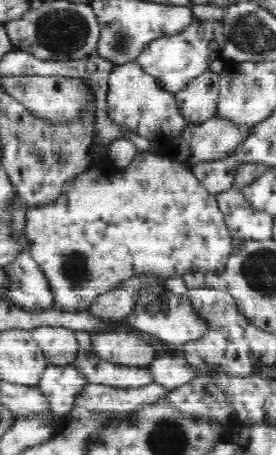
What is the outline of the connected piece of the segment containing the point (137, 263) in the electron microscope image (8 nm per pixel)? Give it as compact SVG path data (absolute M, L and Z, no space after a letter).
M139 152L128 167L119 169L114 175L107 174L100 177L98 181L90 181L90 173L78 175L74 183L70 185L70 191L64 197L58 198L57 202L44 205L44 207L27 207L25 238L29 246L29 254L46 274L52 292L54 292L53 307L61 311L82 312L88 311L93 301L106 291L116 288L120 282L138 277L138 275L159 275L164 278L181 277L185 273L200 271L211 274L214 271L222 271L228 264L232 252L233 238L226 228L224 215L220 212L217 199L214 194L209 193L193 174L190 167L174 161L172 155L148 154Z

